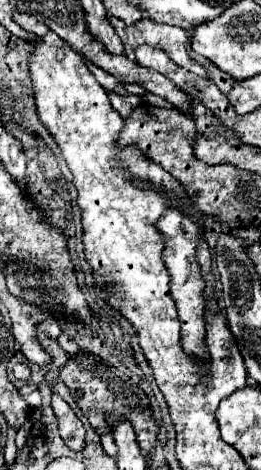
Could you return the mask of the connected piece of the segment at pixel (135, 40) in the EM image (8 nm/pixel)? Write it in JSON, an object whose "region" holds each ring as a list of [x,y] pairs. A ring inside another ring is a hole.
{"region":[[[111,18],[109,22],[117,30],[117,36],[121,38],[123,46],[133,48],[133,50],[139,44],[149,44],[149,46],[161,48],[179,66],[187,68],[189,72],[193,72],[201,78],[209,78],[209,72],[187,54],[187,32],[183,28],[159,24],[159,22],[153,22],[151,18],[141,18],[139,22],[135,22],[131,26],[125,26],[125,22],[115,20],[115,18]]]}

